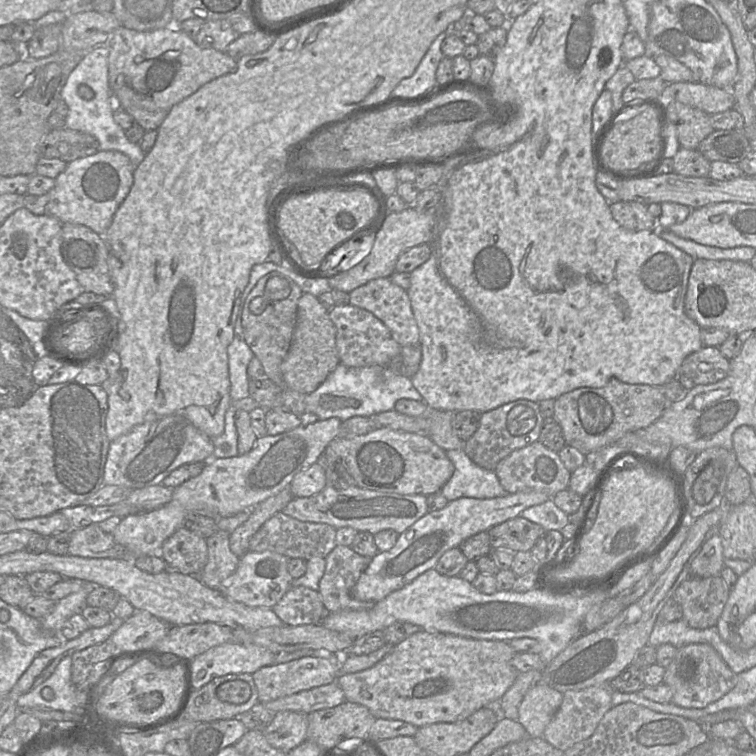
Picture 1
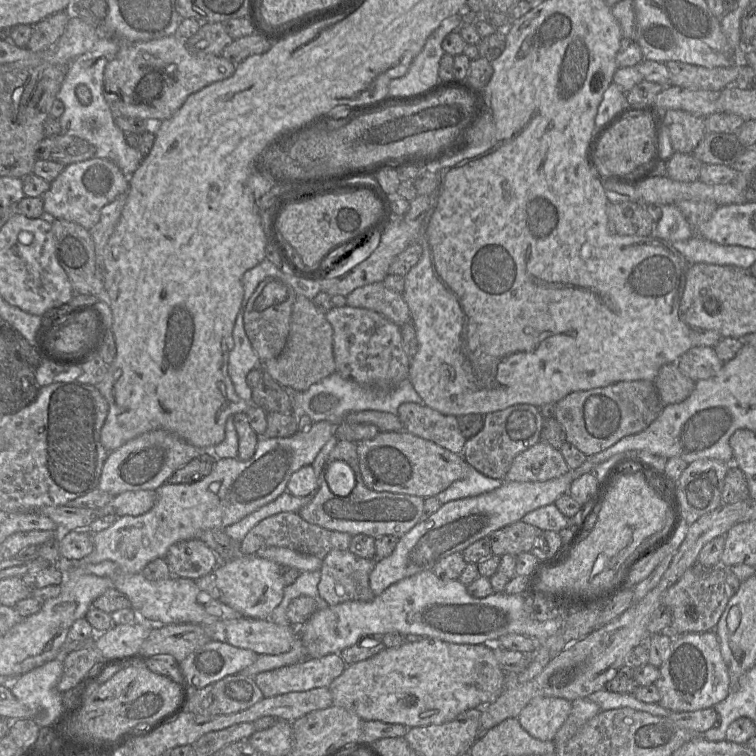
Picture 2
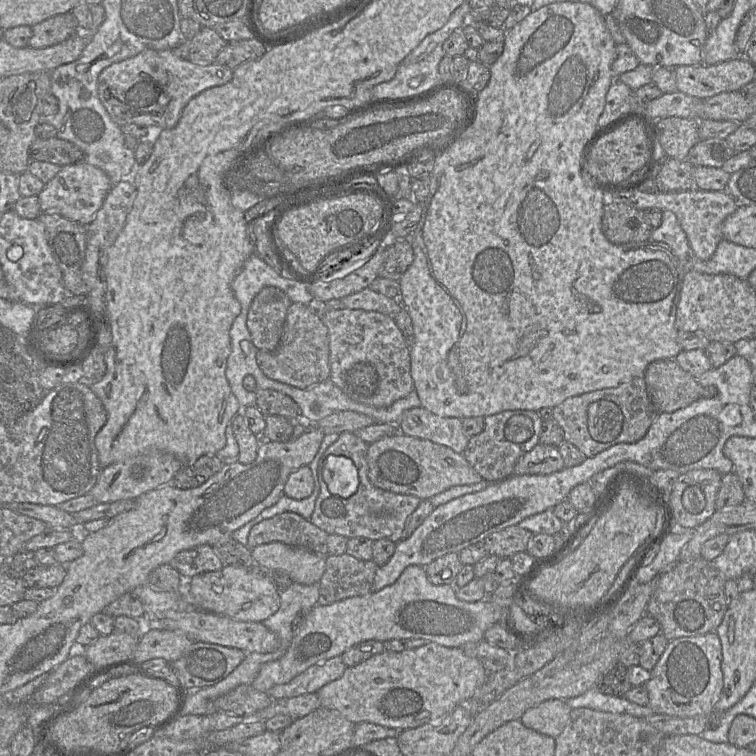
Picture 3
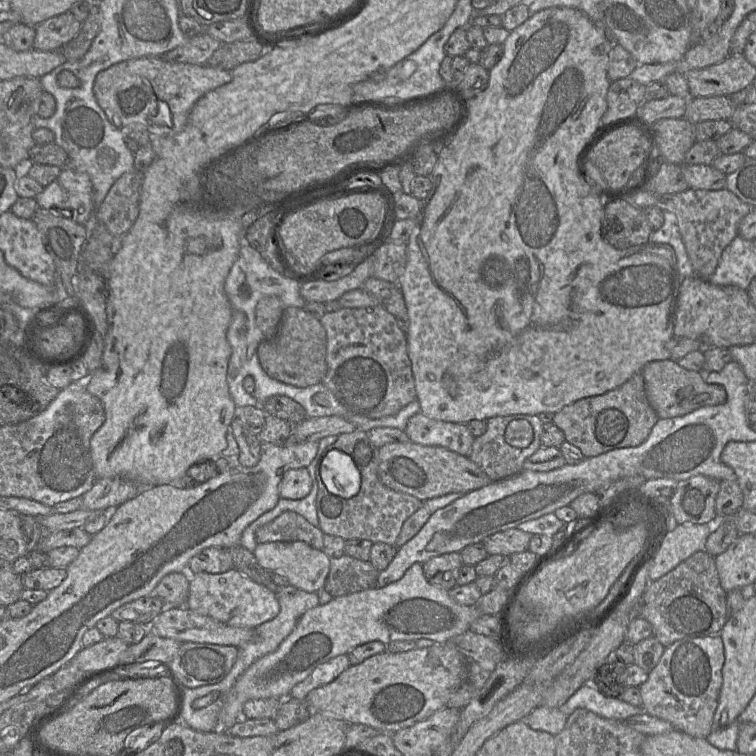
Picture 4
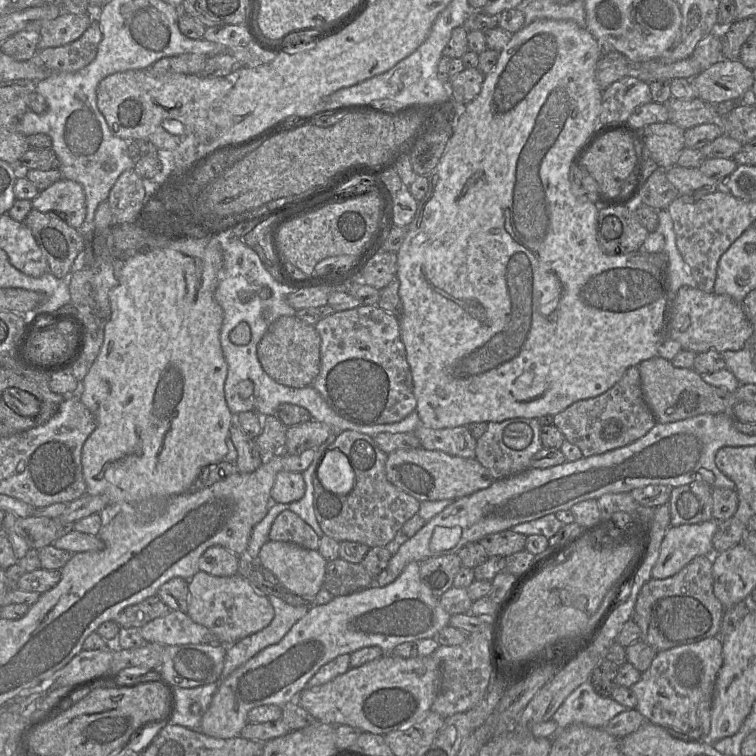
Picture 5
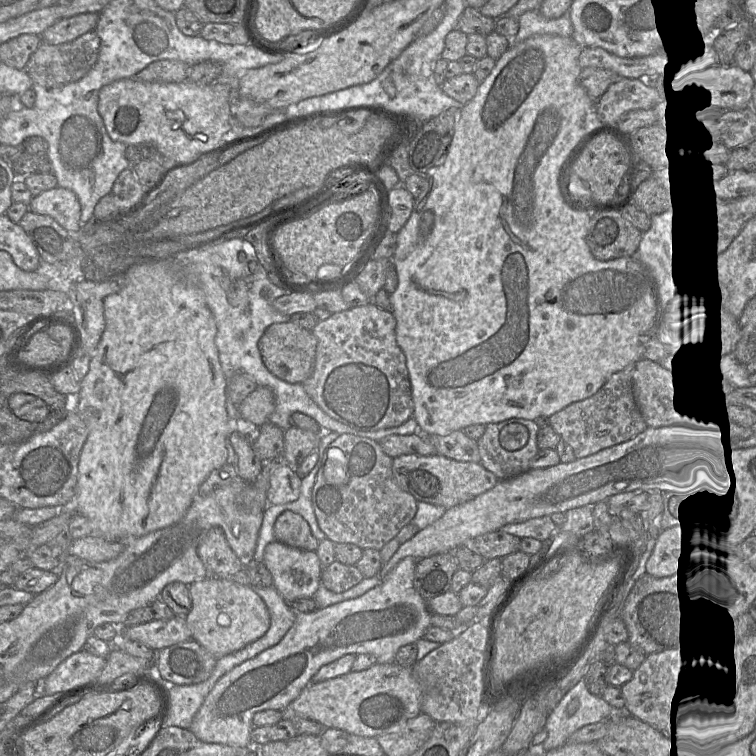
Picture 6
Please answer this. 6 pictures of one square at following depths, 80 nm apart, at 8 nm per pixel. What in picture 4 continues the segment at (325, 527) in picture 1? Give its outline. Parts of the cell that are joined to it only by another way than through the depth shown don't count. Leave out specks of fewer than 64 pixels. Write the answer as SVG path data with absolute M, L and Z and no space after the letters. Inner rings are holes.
M284 511L273 521L259 527L255 533L258 543L273 541L303 541L313 548L323 550L324 533L302 515Z

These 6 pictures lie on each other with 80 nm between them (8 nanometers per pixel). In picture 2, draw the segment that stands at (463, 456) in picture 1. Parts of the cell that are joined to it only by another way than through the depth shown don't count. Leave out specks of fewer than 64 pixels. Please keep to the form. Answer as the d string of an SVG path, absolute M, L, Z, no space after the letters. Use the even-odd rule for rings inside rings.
M469 465L467 475L440 492L436 497L441 504L453 500L474 497L499 488L505 480L489 478Z

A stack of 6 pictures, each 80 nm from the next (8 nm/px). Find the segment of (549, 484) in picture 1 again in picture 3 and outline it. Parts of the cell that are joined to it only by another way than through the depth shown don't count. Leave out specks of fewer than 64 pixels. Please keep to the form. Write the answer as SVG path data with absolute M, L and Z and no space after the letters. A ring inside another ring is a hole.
M538 443L517 461L513 475L549 475L565 467L557 446Z

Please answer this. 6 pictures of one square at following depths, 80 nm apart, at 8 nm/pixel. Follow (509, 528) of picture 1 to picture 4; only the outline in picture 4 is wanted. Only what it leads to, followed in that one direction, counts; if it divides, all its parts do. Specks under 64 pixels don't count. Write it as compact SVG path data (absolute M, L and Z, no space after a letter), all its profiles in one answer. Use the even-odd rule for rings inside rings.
M512 528L494 533L481 542L488 555L503 555L510 557L512 554L528 550L529 541L534 534Z

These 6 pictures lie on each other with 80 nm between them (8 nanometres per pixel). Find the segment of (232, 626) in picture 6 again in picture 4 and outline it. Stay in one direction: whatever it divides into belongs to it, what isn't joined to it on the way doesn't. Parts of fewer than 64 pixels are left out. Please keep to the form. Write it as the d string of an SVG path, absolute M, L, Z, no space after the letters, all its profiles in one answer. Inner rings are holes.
M234 567L219 574L200 572L190 575L186 607L229 626L253 629L274 619L280 612L278 598L273 591Z

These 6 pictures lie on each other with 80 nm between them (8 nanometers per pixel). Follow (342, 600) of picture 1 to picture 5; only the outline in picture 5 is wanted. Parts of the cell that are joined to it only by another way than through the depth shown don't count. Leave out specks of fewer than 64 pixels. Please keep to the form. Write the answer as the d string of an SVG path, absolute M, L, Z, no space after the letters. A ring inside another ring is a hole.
M337 558L327 562L323 587L337 597L370 587L374 578L361 563Z

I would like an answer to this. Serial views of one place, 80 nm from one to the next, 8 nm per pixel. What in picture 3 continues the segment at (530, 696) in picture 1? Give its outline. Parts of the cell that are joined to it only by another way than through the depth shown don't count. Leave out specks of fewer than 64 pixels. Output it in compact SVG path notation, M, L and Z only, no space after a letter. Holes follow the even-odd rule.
M551 699L525 711L520 721L525 727L555 739L566 727L571 711L567 701Z

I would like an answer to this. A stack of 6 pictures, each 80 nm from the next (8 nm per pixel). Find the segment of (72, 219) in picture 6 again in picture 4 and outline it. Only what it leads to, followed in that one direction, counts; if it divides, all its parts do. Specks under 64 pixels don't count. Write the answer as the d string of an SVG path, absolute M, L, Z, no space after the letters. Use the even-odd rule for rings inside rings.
M61 168L59 176L36 196L38 208L56 209L65 217L85 225L95 211L93 187L87 173Z

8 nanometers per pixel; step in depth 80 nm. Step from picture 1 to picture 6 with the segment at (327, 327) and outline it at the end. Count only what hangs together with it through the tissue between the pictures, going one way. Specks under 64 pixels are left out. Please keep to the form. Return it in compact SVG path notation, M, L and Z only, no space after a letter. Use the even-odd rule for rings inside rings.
M291 320L270 325L260 338L258 349L266 368L287 383L302 384L313 373L317 339L311 330L304 329Z

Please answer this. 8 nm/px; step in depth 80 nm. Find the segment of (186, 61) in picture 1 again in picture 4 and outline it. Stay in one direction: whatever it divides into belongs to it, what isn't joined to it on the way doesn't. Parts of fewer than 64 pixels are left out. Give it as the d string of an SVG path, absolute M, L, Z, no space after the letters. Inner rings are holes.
M152 56L122 61L100 71L93 92L109 122L117 129L141 124L152 135L162 137L181 132L194 104L207 92L231 80L232 73L228 70L168 62L161 56Z

